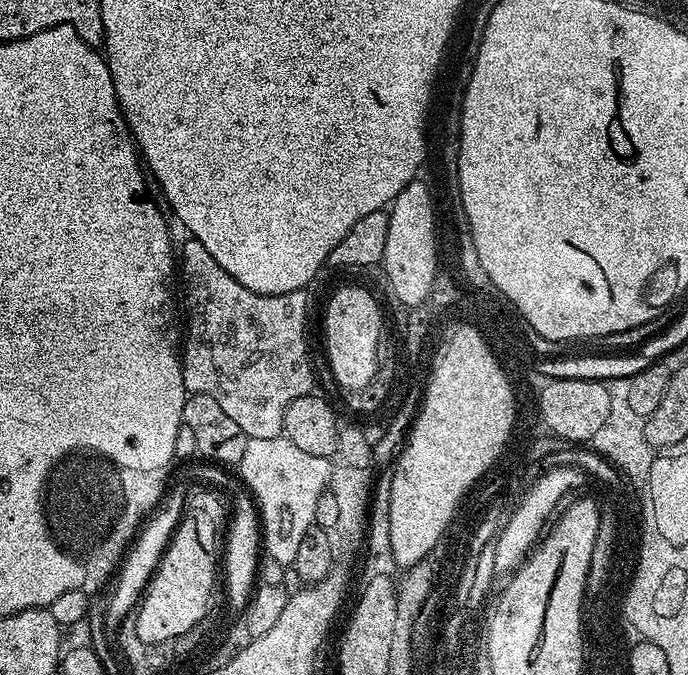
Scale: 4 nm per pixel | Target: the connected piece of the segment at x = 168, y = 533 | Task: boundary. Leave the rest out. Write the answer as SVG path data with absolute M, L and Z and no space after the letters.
M176 476L165 491L159 506L141 527L133 546L125 553L125 557L121 563L118 586L111 591L110 596L112 598L104 614L104 634L110 640L117 637L121 623L131 615L131 612L139 603L153 573L156 572L156 568L160 564L160 559L164 556L172 535L176 532L176 528L180 524L189 492L190 483L182 482L181 478Z

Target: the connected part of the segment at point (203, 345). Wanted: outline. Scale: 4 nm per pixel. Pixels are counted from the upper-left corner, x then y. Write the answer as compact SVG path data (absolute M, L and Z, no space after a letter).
M191 238L185 239L184 245L178 248L178 276L184 279L184 296L188 299L188 328L186 324L186 335L182 340L182 367L184 369L184 391L191 394L210 394L210 398L214 398L214 402L218 402L218 406L222 406L222 411L230 417L233 422L248 435L249 440L254 438L274 438L281 435L284 431L284 419L286 418L286 410L290 410L290 404L309 395L313 391L312 388L312 360L308 357L308 292L301 290L291 292L290 294L278 294L277 296L267 296L266 294L254 294L254 290L246 290L246 286L242 286L242 282L238 282L234 278L230 278L230 274L226 274L226 270L222 270L222 266L218 266L218 262L214 262L210 250L206 250L206 246L202 246L202 242Z

